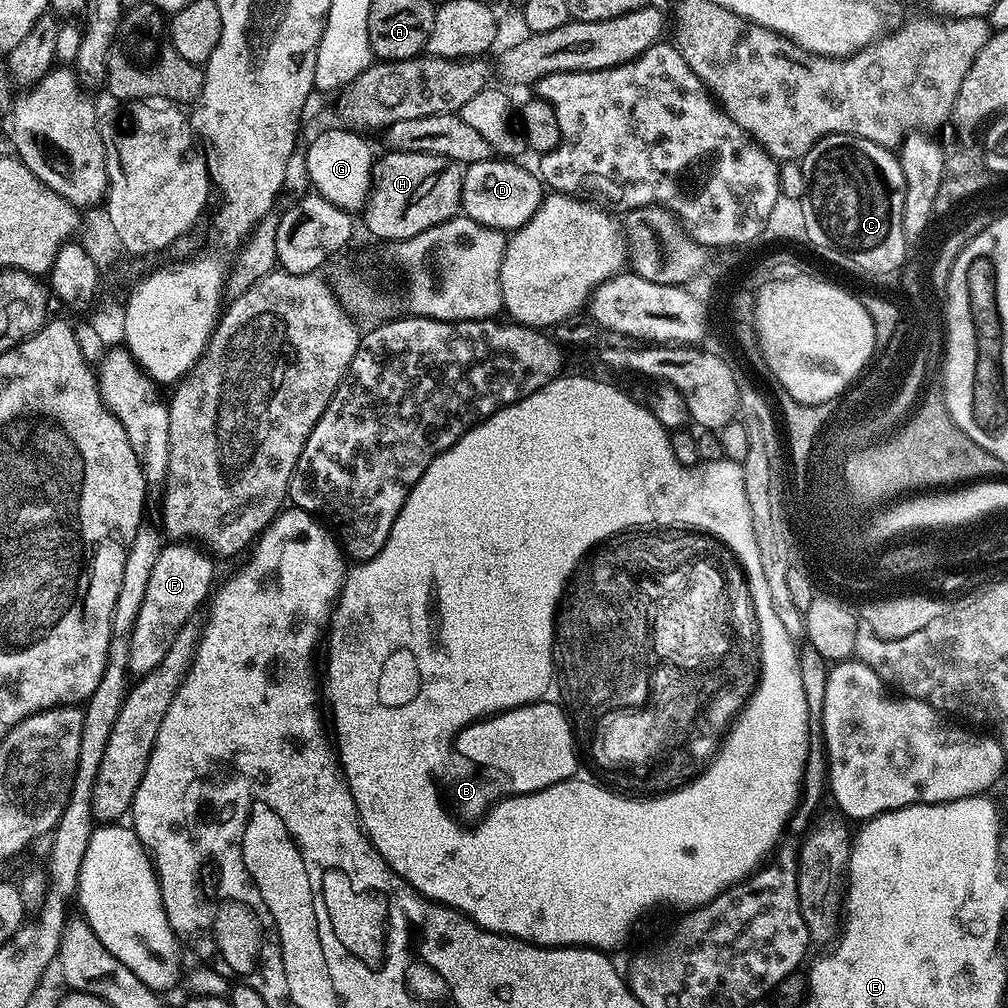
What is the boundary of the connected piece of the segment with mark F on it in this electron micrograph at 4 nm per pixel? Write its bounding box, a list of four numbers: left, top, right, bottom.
[128,542,213,677]

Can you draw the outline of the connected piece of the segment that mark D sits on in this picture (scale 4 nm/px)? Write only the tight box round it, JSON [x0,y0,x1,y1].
[460,158,545,230]

